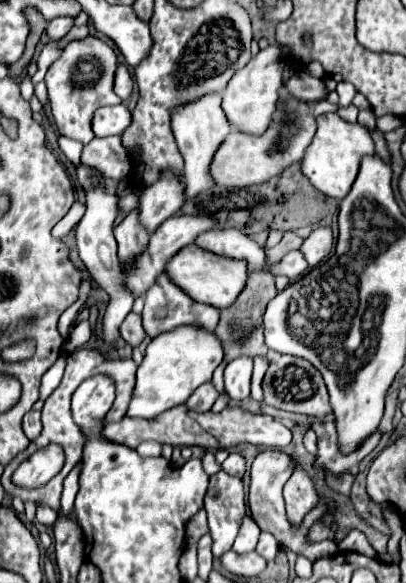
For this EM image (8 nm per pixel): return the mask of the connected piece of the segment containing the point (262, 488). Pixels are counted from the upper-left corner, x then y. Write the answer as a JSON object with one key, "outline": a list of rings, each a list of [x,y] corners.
{"outline":[[[265,450],[265,452],[261,452],[261,454],[255,458],[255,462],[253,462],[253,466],[251,466],[251,484],[249,484],[251,516],[259,522],[259,528],[271,532],[281,546],[287,546],[291,552],[307,557],[307,548],[309,548],[309,541],[307,540],[308,530],[315,521],[327,512],[327,502],[321,498],[318,505],[305,516],[299,527],[291,524],[289,518],[287,518],[287,512],[285,512],[283,494],[281,494],[285,482],[289,480],[289,476],[291,476],[291,472],[293,472],[291,468],[293,468],[291,458],[289,458],[285,452],[281,452],[281,450]]]}

